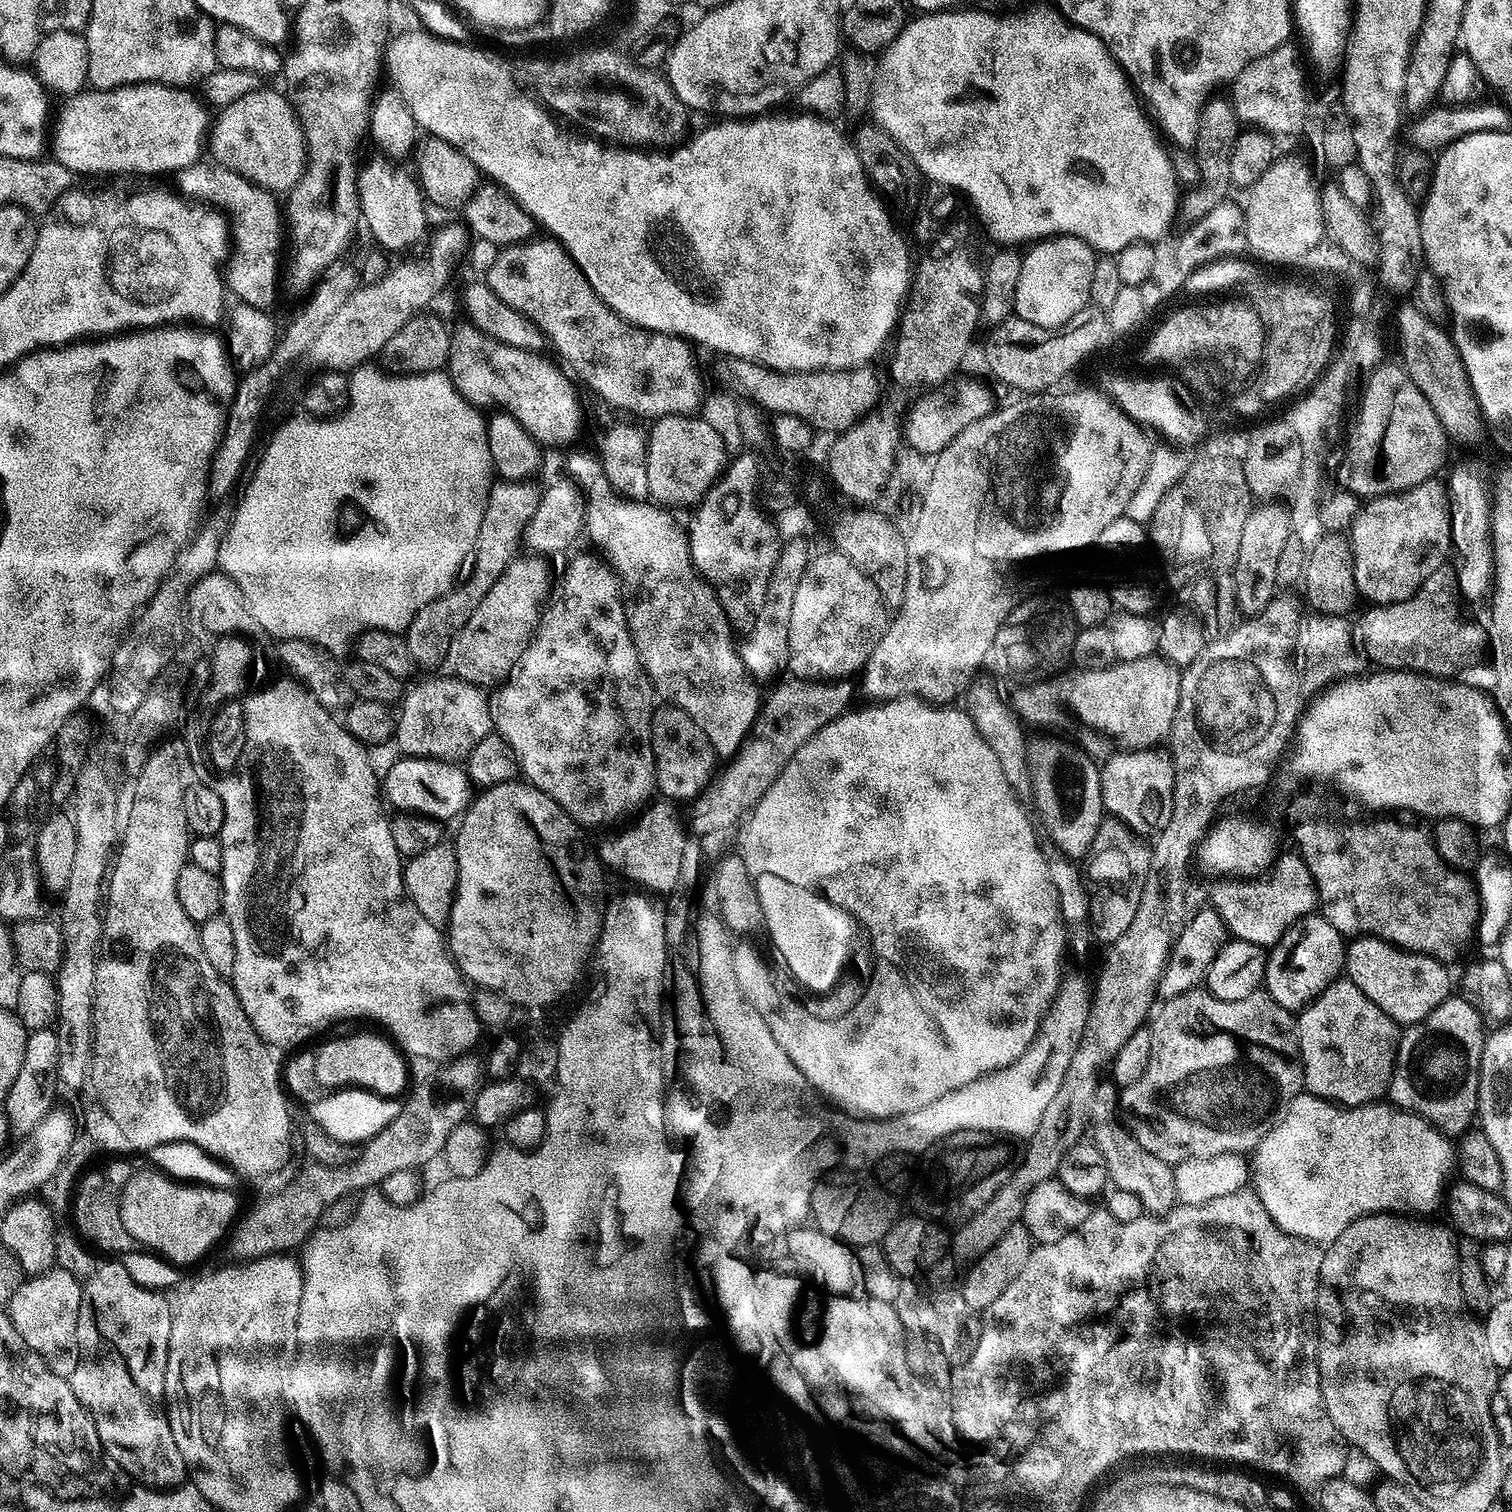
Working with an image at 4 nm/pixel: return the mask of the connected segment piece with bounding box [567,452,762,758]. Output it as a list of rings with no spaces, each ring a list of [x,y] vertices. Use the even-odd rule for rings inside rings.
[[[574,453],[568,460],[567,475],[576,480],[584,494],[586,536],[600,547],[599,555],[620,580],[628,629],[655,695],[665,696],[669,705],[690,714],[698,730],[710,738],[717,757],[735,756],[760,712],[762,692],[760,696],[756,689],[759,688],[757,681],[745,673],[740,649],[737,641],[732,641],[734,633],[718,602],[716,591],[692,564],[687,531],[672,517],[675,515],[667,507],[640,498],[621,496],[614,491],[595,455]]]

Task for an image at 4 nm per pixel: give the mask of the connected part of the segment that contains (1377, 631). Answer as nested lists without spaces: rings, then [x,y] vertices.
[[[1458,546],[1446,558],[1446,562],[1430,578],[1430,582],[1424,583],[1410,598],[1393,604],[1372,604],[1357,619],[1354,624],[1358,633],[1358,644],[1363,655],[1373,665],[1384,670],[1403,670],[1405,672],[1424,672],[1428,676],[1452,678],[1463,668],[1472,668],[1480,659],[1485,659],[1488,648],[1488,633],[1483,623],[1475,624],[1472,620],[1463,620],[1460,617],[1460,600],[1456,597],[1456,588],[1468,588],[1475,590],[1486,579],[1486,552],[1483,547],[1464,548]]]

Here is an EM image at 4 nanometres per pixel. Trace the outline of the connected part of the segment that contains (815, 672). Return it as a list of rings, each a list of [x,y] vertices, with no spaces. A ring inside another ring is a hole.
[[[831,550],[825,556],[813,555],[808,568],[798,582],[798,590],[794,594],[794,607],[790,613],[790,654],[787,671],[793,677],[802,680],[822,680],[835,682],[852,678],[863,669],[865,662],[874,654],[874,646],[882,638],[888,628],[890,609],[878,586],[850,558],[846,558],[839,550]]]

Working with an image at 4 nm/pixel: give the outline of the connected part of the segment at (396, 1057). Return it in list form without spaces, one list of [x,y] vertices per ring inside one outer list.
[[[340,1036],[337,1040],[326,1041],[321,1048],[317,1047],[314,1075],[318,1082],[322,1082],[325,1090],[347,1089],[351,1086],[353,1089],[367,1089],[379,1096],[399,1097],[399,1092],[409,1087],[405,1057],[391,1039],[381,1036]]]

